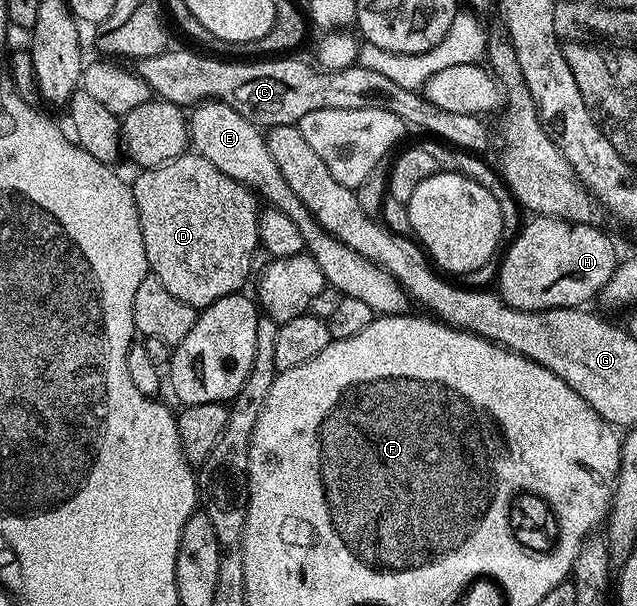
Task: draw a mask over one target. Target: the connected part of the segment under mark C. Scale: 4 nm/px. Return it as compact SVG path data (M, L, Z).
M185 47L179 48L178 51L173 50L167 49L162 55L140 60L135 70L156 98L166 99L186 109L206 101L220 101L243 113L243 117L247 117L262 129L300 124L301 119L307 117L307 113L315 113L315 109L387 109L410 128L418 127L421 131L430 131L433 137L460 147L463 151L485 153L489 147L489 127L485 124L488 122L483 121L482 116L471 113L447 113L447 109L431 105L431 101L425 98L424 94L405 89L403 85L391 81L386 74L379 73L376 69L354 65L347 69L327 71L312 62L309 64L301 59L293 59L297 57L269 57L264 61L257 61L261 63L224 63L213 55L200 55L199 52L188 51Z

